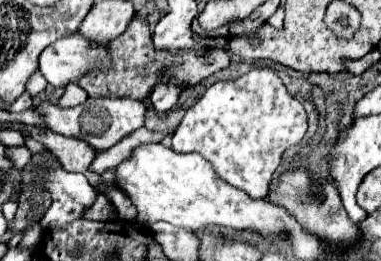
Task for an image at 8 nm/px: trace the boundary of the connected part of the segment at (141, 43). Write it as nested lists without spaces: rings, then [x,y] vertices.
[[[135,17],[131,21],[131,25],[127,27],[127,31],[111,41],[111,55],[113,55],[111,69],[85,75],[79,81],[79,85],[91,97],[95,97],[95,95],[125,95],[131,99],[143,99],[153,89],[155,81],[167,81],[173,77],[183,85],[195,85],[195,83],[203,81],[205,77],[213,75],[215,71],[225,69],[231,63],[227,51],[223,51],[223,49],[215,49],[209,55],[197,55],[193,51],[167,53],[167,51],[155,49],[153,41],[151,41],[149,25],[141,17]]]

